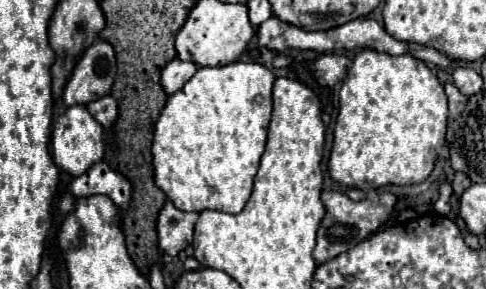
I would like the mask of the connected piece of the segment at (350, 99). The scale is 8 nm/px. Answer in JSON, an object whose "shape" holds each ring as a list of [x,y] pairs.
{"shape":[[[362,50],[354,56],[348,76],[340,90],[340,114],[334,128],[334,146],[330,152],[330,176],[352,188],[370,184],[372,188],[386,184],[414,184],[424,182],[438,158],[438,146],[444,144],[448,122],[448,102],[444,86],[436,74],[412,54],[390,56],[378,50]]]}

